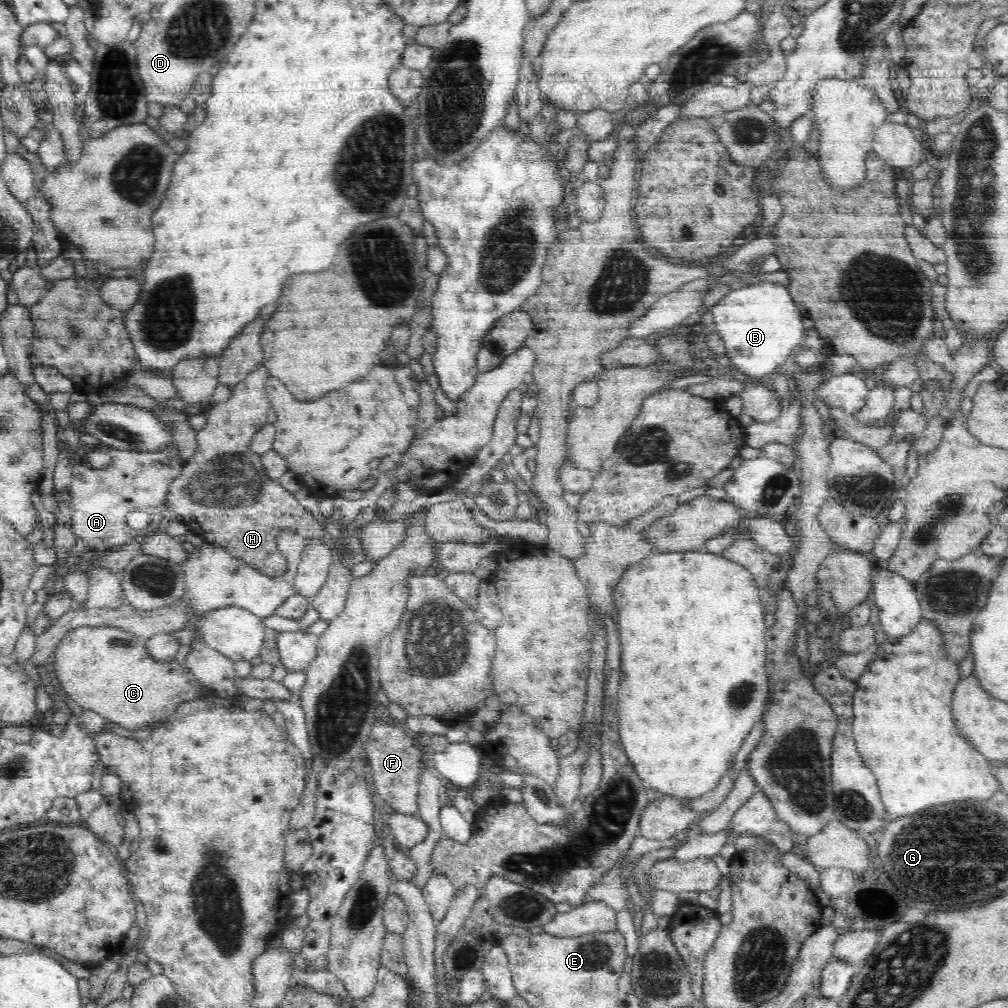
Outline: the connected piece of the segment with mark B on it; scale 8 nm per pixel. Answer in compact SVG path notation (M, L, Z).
M775 282L750 284L731 290L712 308L708 316L708 320L712 320L712 330L717 332L724 342L725 356L730 358L731 366L742 375L754 378L761 378L776 372L780 364L795 357L795 353L805 338L802 318L803 310L793 301L788 288Z

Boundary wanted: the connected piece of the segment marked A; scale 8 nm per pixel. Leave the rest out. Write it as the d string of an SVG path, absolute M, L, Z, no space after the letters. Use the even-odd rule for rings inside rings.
M174 442L162 451L154 452L138 452L138 451L122 451L109 448L107 445L100 445L98 450L104 450L108 456L112 457L110 465L104 469L90 469L90 466L82 466L80 458L72 460L72 480L67 488L70 495L70 512L72 514L71 529L76 538L82 538L87 544L88 553L105 553L111 549L122 548L128 544L132 538L136 536L147 535L146 530L132 530L126 524L126 516L130 512L144 511L144 508L152 508L152 506L162 506L166 502L166 496L170 491L172 482L182 473L182 469L187 463L180 457L180 447Z

